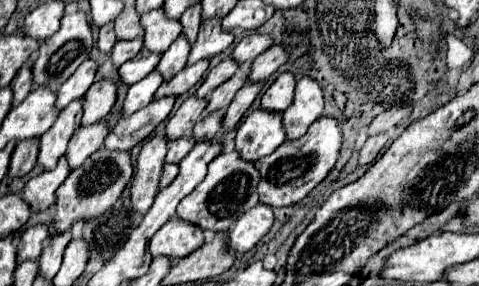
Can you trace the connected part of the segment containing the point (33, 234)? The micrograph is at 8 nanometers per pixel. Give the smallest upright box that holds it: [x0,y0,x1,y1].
[18,223,50,263]

